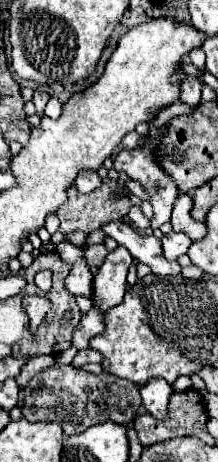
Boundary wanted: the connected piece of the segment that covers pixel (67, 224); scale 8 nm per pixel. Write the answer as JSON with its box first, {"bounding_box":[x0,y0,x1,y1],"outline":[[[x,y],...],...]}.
{"bounding_box":[57,180,131,234],"outline":[[[105,180],[97,190],[89,194],[81,194],[73,186],[67,188],[67,202],[57,212],[61,220],[59,232],[71,234],[79,230],[89,234],[105,222],[121,220],[129,212],[131,202],[127,196],[119,196],[119,200],[113,200],[117,192],[119,184],[113,180]]]}

